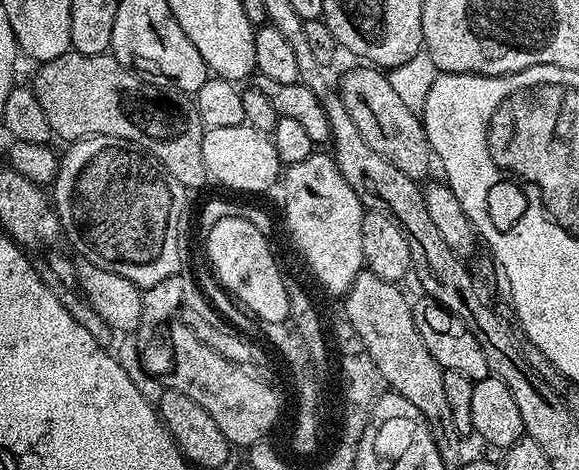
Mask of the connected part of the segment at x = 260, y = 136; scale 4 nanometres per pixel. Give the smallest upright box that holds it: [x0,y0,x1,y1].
[201,124,283,192]

